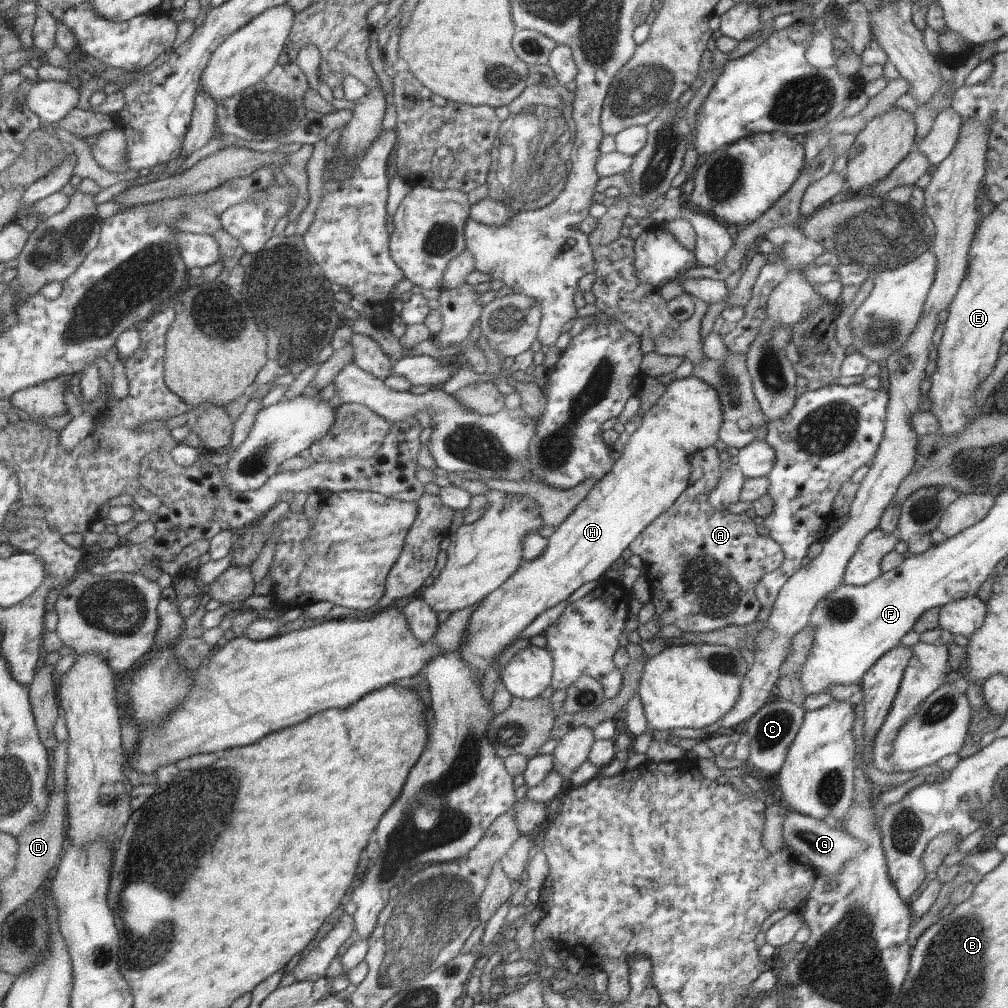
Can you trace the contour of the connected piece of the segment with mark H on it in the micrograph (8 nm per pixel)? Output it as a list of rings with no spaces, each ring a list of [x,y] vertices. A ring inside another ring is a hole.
[[[689,375],[675,378],[637,421],[636,429],[629,435],[628,441],[620,453],[615,455],[615,462],[609,473],[603,475],[576,505],[561,525],[554,528],[554,533],[547,538],[547,546],[533,561],[521,560],[521,565],[503,585],[493,590],[477,604],[467,623],[466,637],[457,653],[473,668],[477,680],[483,678],[485,670],[497,658],[497,654],[511,640],[519,635],[537,615],[565,601],[576,589],[589,581],[597,581],[609,569],[615,567],[615,561],[621,552],[649,526],[656,516],[665,512],[687,488],[691,474],[690,458],[692,454],[713,446],[718,439],[718,430],[722,421],[722,410],[717,389],[704,380]]]

